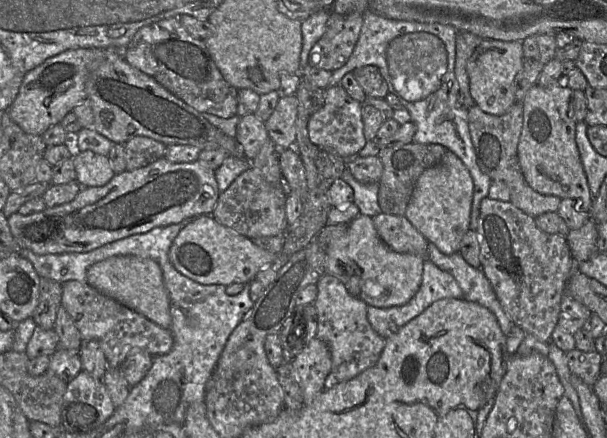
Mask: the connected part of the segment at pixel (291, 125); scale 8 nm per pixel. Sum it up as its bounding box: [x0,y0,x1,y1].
[265,96,297,149]

